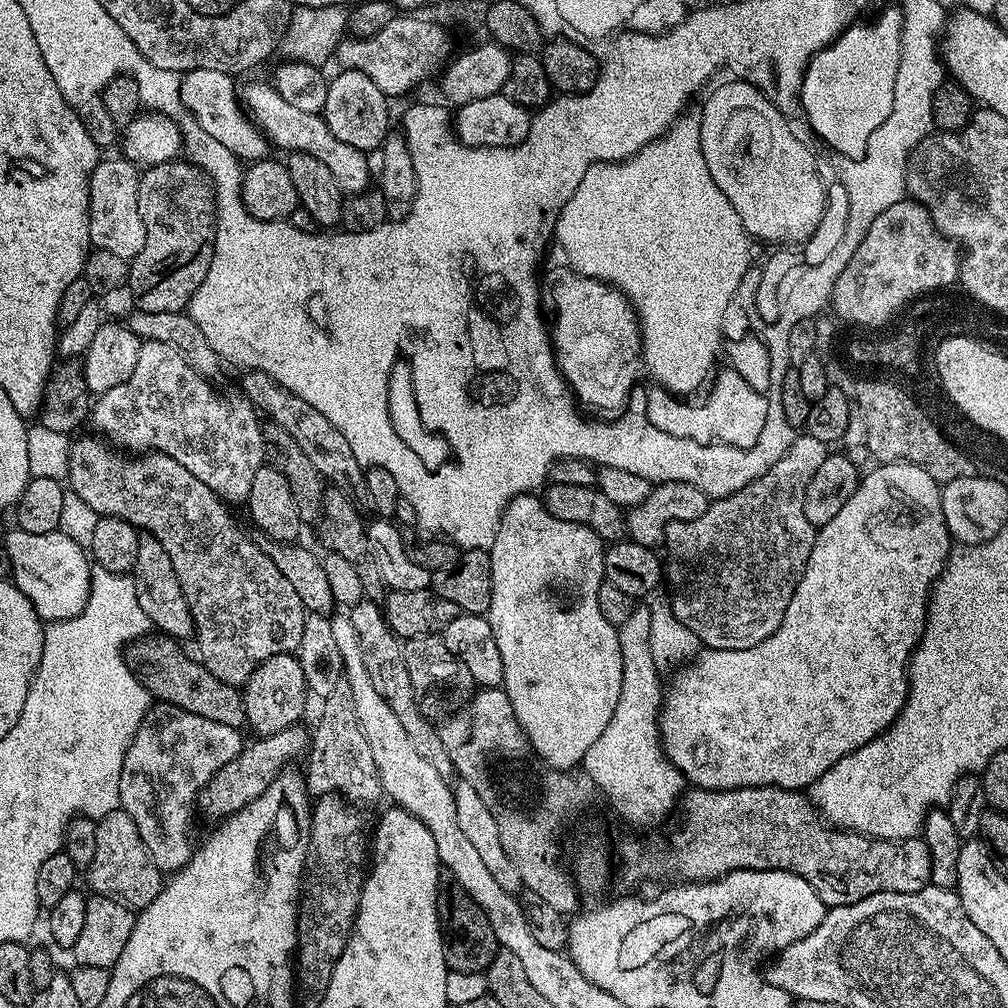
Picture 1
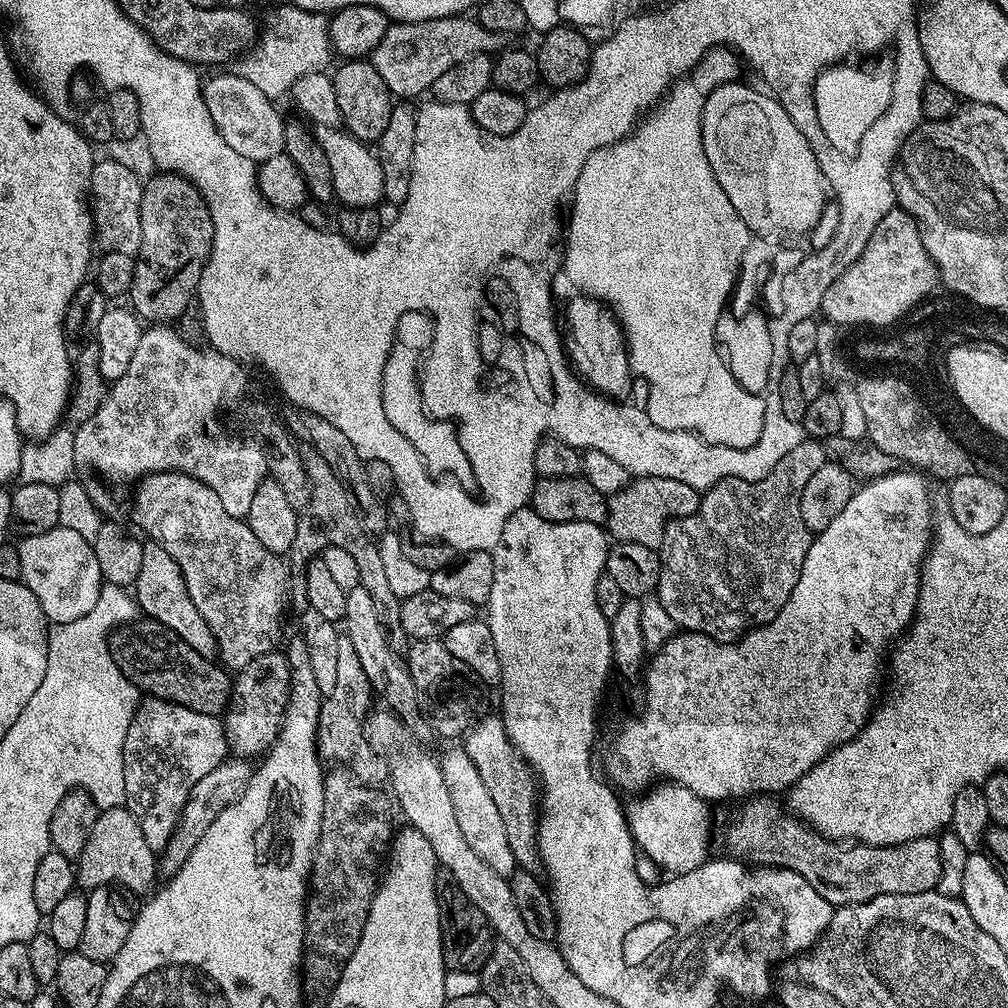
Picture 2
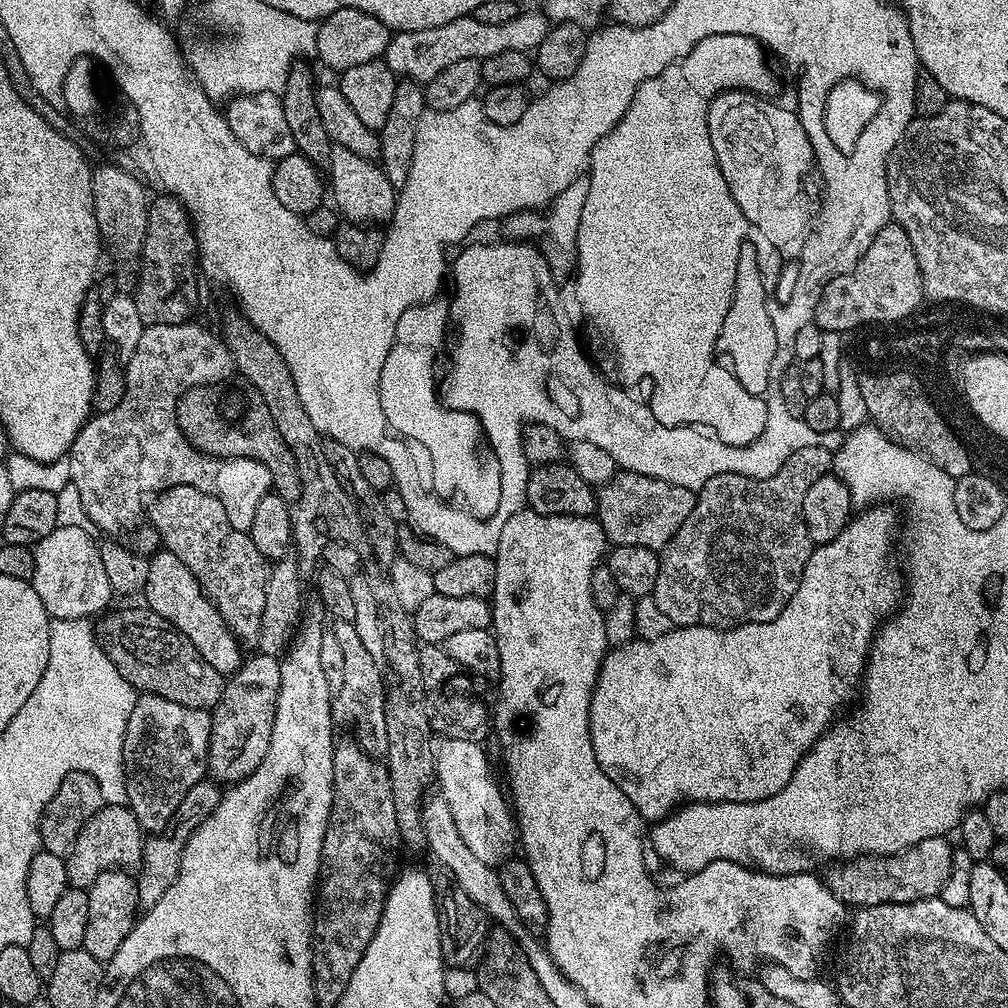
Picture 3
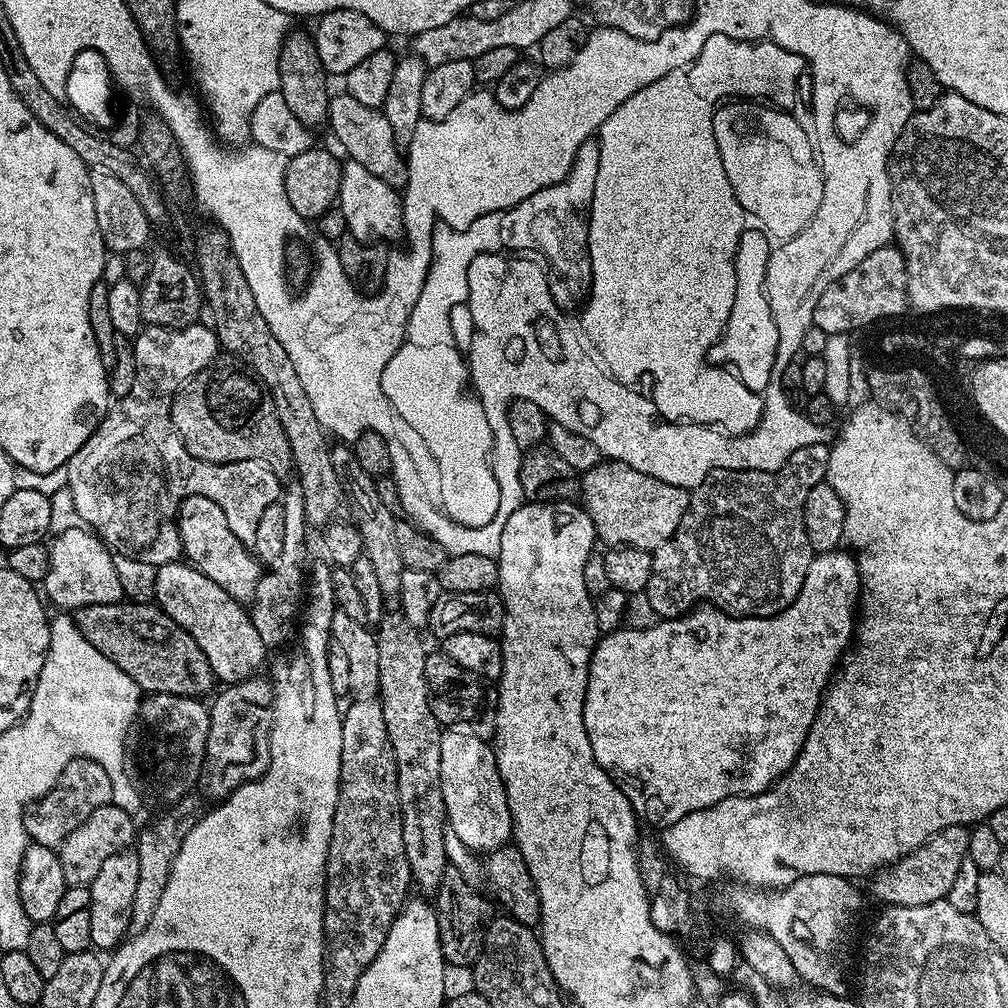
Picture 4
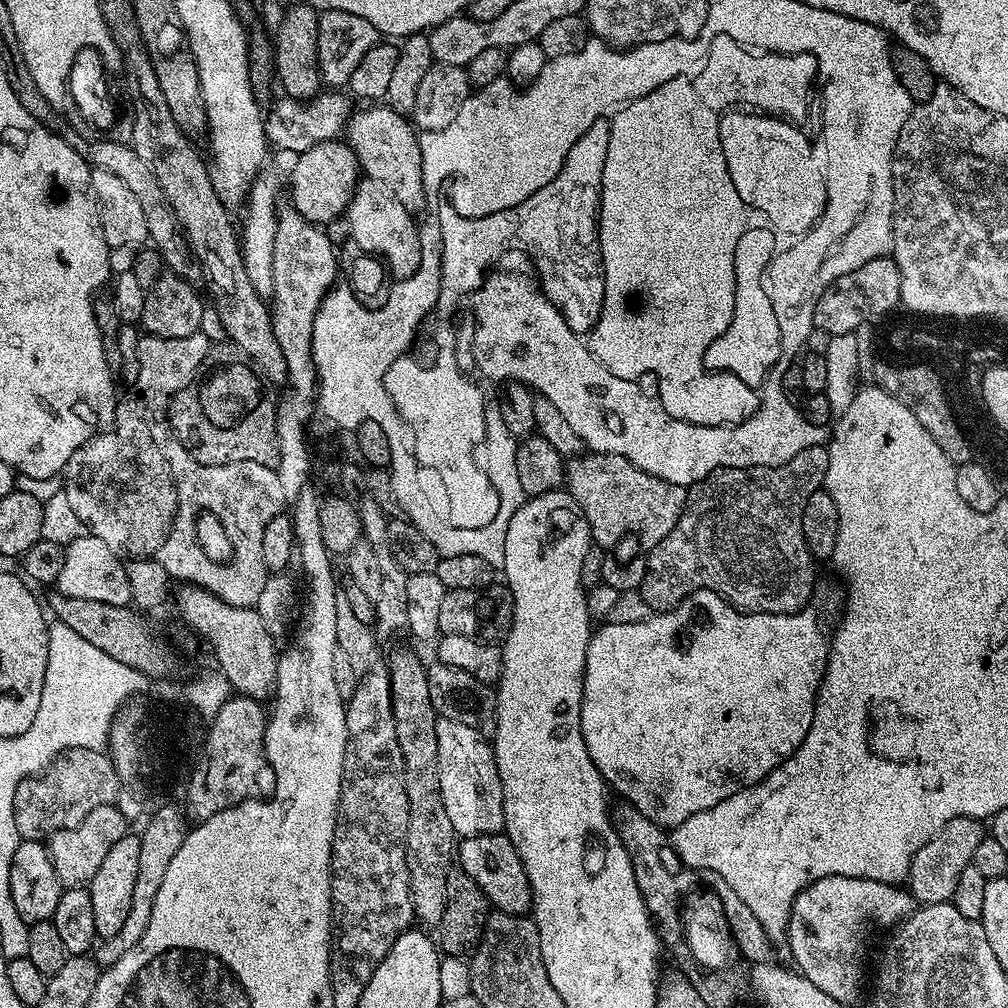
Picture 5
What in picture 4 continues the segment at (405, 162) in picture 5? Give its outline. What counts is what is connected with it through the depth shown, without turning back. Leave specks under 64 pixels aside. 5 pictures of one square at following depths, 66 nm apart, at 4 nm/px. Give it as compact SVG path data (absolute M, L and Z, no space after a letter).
M341 94L333 95L328 101L327 127L332 127L338 143L344 147L344 156L349 160L358 162L370 170L370 174L378 174L386 183L400 186L406 180L406 164L402 159L402 152L398 147L398 141L390 122L384 117L383 111L370 106L362 106L358 98Z

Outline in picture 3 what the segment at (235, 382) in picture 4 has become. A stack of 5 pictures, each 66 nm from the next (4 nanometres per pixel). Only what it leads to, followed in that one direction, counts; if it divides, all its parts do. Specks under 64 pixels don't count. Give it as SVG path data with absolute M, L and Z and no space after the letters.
M201 384L197 387L188 389L187 392L184 393L183 396L180 397L179 400L176 401L176 421L178 422L178 426L182 430L182 434L184 437L189 440L195 446L198 451L204 453L206 456L212 456L215 458L219 458L221 460L233 460L234 458L246 458L247 460L257 460L258 462L262 462L262 466L266 466L266 470L270 470L270 474L272 475L272 486L273 489L280 495L281 498L283 498L284 501L286 501L290 506L296 505L298 502L298 498L302 494L302 478L298 478L298 470L296 469L296 459L294 458L294 454L290 454L290 446L286 446L286 442L282 442L282 434L278 434L278 430L274 426L274 418L270 418L270 410L266 406L266 402L264 401L264 396L262 394L258 394L258 390L251 386L243 386L244 388L224 388L228 386L221 386L220 384Z

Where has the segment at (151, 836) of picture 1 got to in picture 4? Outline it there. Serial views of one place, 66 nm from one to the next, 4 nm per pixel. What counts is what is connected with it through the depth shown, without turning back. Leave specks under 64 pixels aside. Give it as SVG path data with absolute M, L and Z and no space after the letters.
M153 692L140 702L139 719L152 731L152 764L168 783L168 800L175 802L200 779L206 754L206 738L210 734L209 705L195 696L175 696Z

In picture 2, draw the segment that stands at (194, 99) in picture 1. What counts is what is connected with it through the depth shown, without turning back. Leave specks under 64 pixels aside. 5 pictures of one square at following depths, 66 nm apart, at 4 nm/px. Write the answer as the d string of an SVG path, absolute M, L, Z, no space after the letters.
M239 74L212 76L209 80L207 77L202 91L218 134L222 134L228 145L242 154L242 158L250 158L253 164L259 166L266 162L266 158L274 158L274 154L283 152L286 122L272 105L273 97L269 93L258 90L254 82Z

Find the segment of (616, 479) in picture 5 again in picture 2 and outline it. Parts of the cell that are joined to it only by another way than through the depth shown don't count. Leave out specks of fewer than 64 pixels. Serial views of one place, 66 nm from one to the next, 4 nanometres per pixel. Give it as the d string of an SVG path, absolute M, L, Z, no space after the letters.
M642 476L633 479L620 492L610 496L606 528L617 541L638 542L638 546L659 549L666 526L672 520L694 514L701 493L674 478Z

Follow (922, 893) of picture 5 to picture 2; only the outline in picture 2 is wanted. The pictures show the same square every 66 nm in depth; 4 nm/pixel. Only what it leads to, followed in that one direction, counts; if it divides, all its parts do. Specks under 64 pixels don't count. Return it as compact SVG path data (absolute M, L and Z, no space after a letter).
M761 794L745 799L737 807L741 808L733 814L724 832L729 857L749 866L794 870L834 906L870 902L870 898L886 894L922 894L935 889L942 874L942 854L936 836L923 836L894 846L829 840L776 800L779 799Z

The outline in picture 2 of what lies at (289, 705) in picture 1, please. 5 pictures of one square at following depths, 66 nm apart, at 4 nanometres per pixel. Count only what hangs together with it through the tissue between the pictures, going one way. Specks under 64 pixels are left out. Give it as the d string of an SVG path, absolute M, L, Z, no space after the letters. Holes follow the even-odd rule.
M283 651L258 654L250 666L239 669L232 682L232 697L222 717L228 751L236 758L253 758L267 753L280 732L284 708L292 689L292 668ZM260 752L260 753L259 753Z

